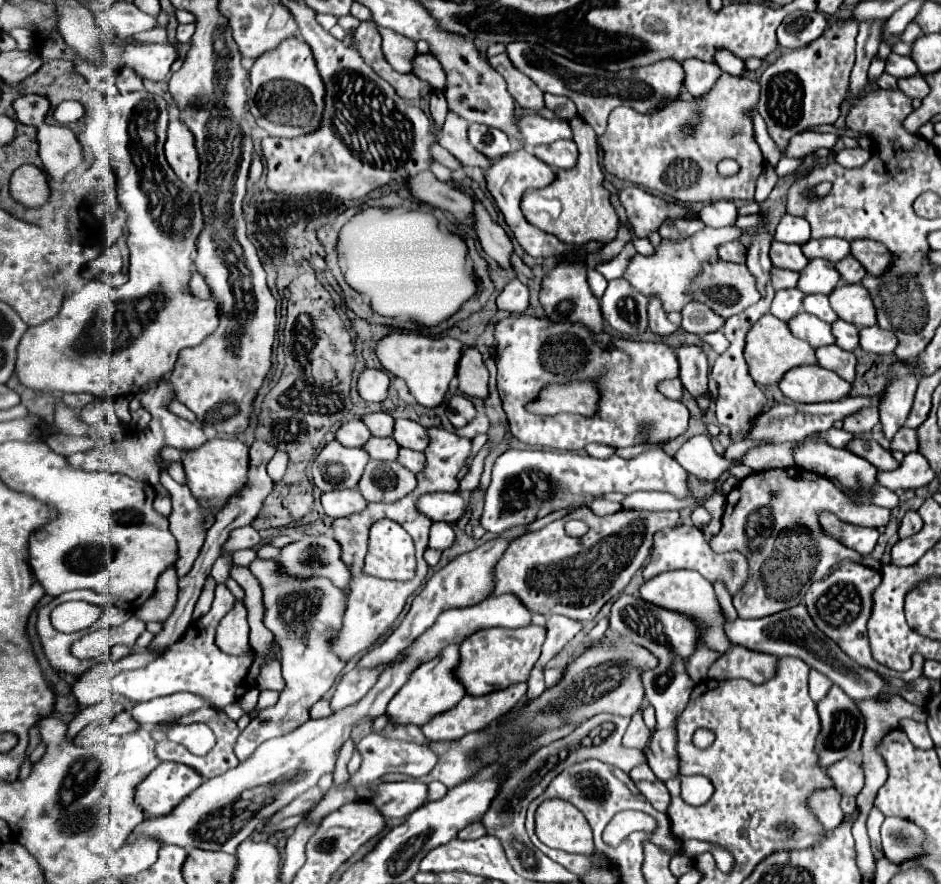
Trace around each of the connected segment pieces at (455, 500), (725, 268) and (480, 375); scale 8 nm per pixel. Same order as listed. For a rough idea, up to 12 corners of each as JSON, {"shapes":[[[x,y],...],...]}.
{"shapes":[[[460,492],[426,494],[418,510],[434,520],[456,522],[466,514]],[[746,264],[704,266],[694,300],[730,318],[758,302]],[[476,348],[458,364],[458,388],[488,398],[488,368]]]}

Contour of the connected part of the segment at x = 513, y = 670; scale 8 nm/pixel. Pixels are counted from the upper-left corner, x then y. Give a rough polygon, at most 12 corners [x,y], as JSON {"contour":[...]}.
{"contour":[[542,626],[478,630],[454,676],[470,696],[526,682]]}

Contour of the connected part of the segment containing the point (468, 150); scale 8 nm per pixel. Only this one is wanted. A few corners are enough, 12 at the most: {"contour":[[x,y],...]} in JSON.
{"contour":[[446,114],[438,142],[464,166],[490,166],[470,146],[468,122]]}

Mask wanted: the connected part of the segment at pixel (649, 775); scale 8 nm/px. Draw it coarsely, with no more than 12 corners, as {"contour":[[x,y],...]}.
{"contour":[[636,766],[630,772],[634,782],[656,780],[652,770],[646,766]]}

